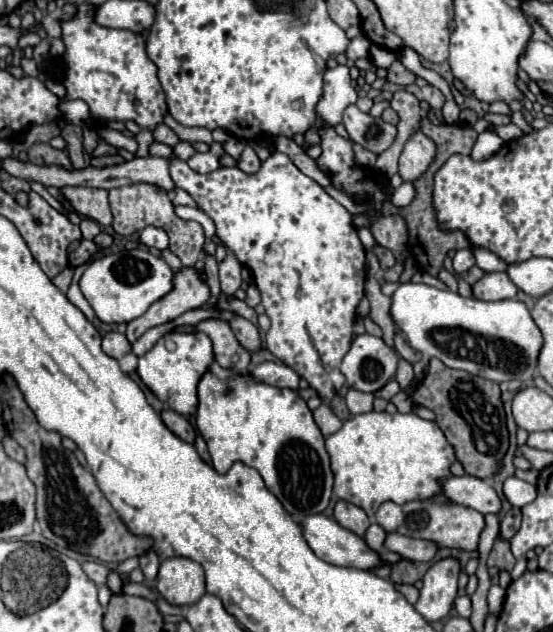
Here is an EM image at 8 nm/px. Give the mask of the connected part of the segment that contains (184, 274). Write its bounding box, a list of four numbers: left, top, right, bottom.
[125,266,211,342]

